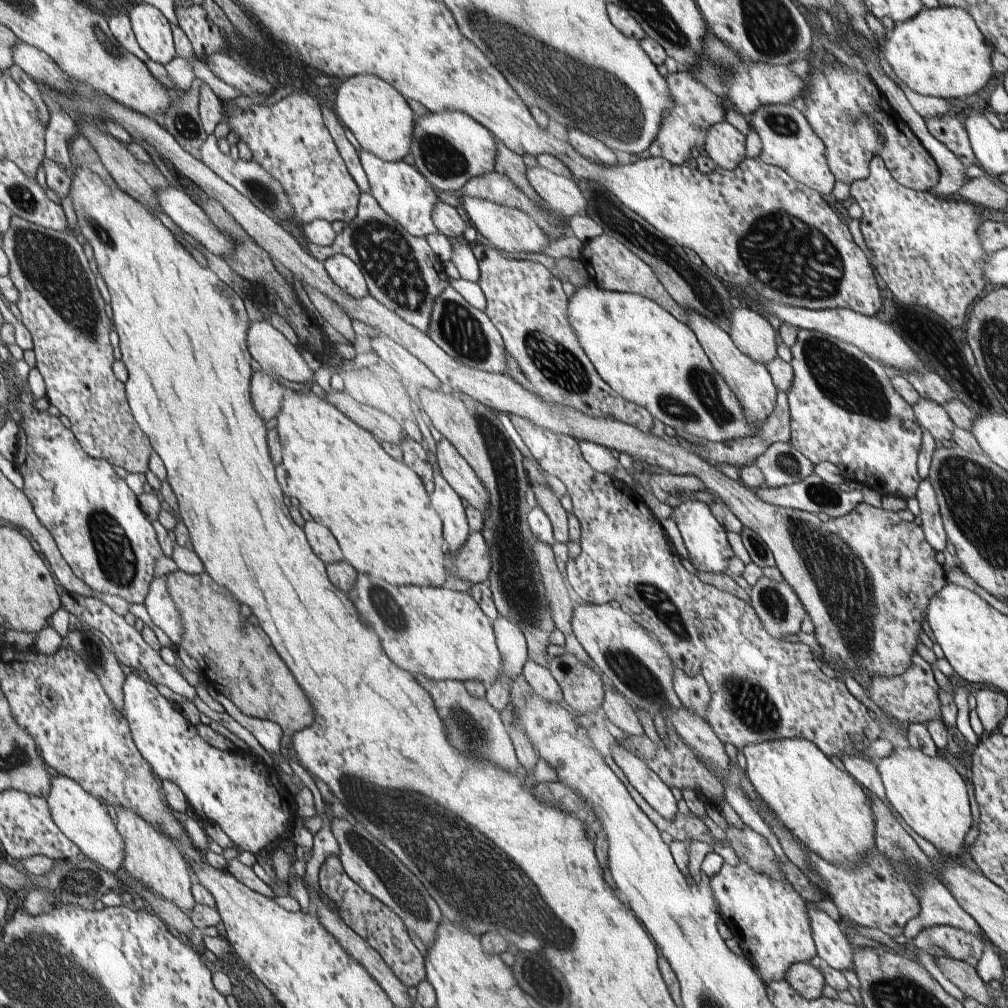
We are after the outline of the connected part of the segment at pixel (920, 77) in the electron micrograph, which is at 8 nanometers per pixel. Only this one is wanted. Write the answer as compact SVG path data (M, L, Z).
M939 6L935 9L927 7L909 21L896 23L890 36L887 36L884 41L880 41L881 51L898 78L914 92L927 97L948 100L976 94L988 84L988 80L995 73L991 63L993 46L987 42L972 15L960 7Z

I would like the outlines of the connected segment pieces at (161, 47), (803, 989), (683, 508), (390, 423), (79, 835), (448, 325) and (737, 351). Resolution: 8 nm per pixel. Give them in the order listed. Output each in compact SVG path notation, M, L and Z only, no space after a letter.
M145 2L134 3L128 16L140 48L150 59L166 66L174 58L177 58L176 42L172 42L173 30L170 30L166 16L159 9Z
M794 963L786 971L784 980L800 995L809 1001L823 994L825 984L821 970L811 963Z
M677 493L672 501L674 514L671 518L676 522L683 542L688 551L688 559L697 571L704 572L724 572L729 568L729 562L732 559L732 548L726 540L726 530L722 528L721 522L714 518L710 507L701 501L689 499L688 494Z
M331 388L330 392L325 393L327 395L326 402L338 407L346 416L357 422L358 426L370 430L372 434L382 439L382 442L394 442L400 446L405 440L400 424L386 413L360 404L346 392L336 393Z
M64 775L53 776L47 796L53 821L81 847L83 856L100 866L105 866L111 873L121 872L124 865L125 842L118 832L116 822L104 804L95 799L74 779Z
M450 285L435 300L427 335L434 344L463 365L489 373L506 374L505 341L497 325L484 311L467 303Z
M684 309L689 314L689 323L701 345L705 349L705 353L709 355L710 362L713 363L714 370L721 374L729 387L737 395L741 402L742 410L745 413L745 418L754 429L760 429L766 419L776 408L776 394L778 394L777 387L774 386L773 377L769 373L766 366L754 362L749 355L742 351L737 343L733 341L730 331L722 330L717 323L713 323L710 319L704 318L701 314L692 313Z

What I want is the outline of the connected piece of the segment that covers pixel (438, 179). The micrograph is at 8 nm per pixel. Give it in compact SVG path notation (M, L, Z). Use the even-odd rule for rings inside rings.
M460 111L431 113L424 118L415 116L415 137L408 159L428 182L440 190L459 194L468 181L495 170L498 150L495 138L477 119Z

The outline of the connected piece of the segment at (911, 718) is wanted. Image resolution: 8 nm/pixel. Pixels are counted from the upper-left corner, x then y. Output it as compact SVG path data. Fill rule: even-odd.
M916 654L913 656L912 664L909 666L909 669L906 670L904 674L895 676L894 678L887 679L886 677L873 677L872 679L865 680L868 686L868 690L865 690L867 696L879 705L883 710L887 711L888 714L894 716L899 722L907 721L908 723L927 723L932 719L940 719L940 704L938 700L938 691L939 687L934 679L932 672L932 665L922 659L920 655Z

